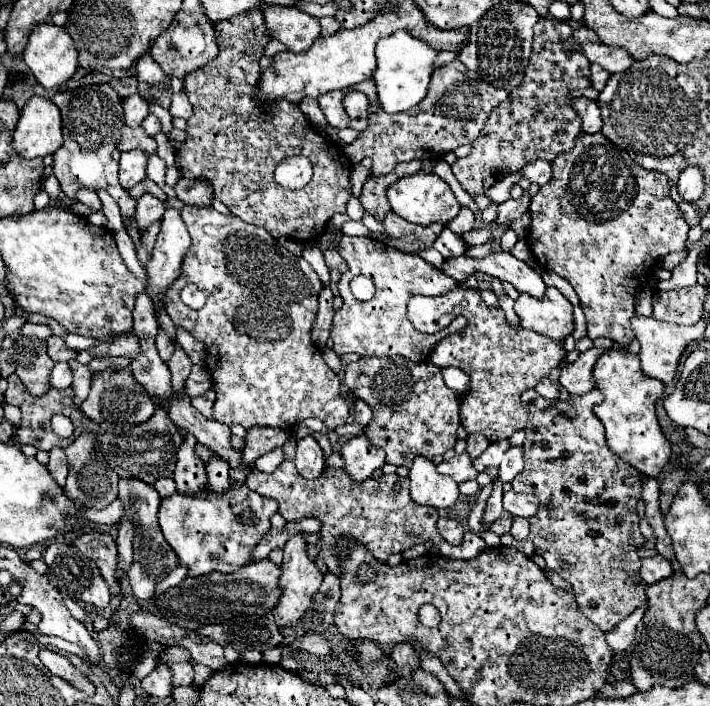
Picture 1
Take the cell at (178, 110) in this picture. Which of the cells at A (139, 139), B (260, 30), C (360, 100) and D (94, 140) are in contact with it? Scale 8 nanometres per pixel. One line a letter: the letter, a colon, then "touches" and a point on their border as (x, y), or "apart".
A: apart
B: touches (188, 99)
C: apart
D: apart

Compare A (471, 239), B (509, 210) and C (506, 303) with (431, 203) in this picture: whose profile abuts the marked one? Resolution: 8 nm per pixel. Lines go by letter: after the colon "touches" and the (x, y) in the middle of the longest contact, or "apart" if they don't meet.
A: apart
B: apart
C: apart

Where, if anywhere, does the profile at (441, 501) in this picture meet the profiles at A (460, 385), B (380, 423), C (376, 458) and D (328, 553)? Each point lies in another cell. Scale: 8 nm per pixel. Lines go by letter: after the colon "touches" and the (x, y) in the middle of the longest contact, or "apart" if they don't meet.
A: apart
B: touches (417, 457)
C: apart
D: touches (416, 501)

